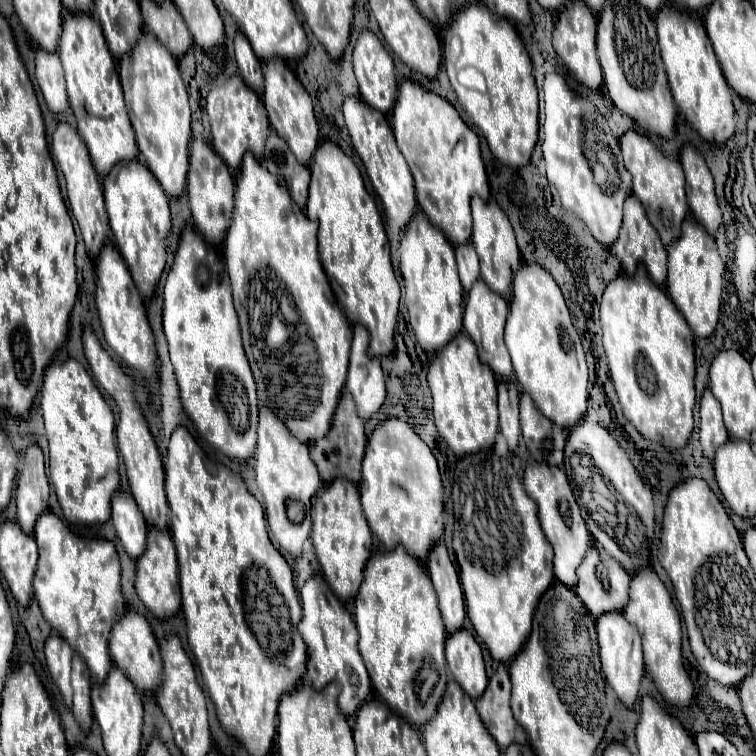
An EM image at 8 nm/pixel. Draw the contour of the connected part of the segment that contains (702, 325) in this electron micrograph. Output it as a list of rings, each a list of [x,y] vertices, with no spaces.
[[[687,219],[683,223],[683,233],[677,241],[667,247],[669,253],[669,279],[667,293],[681,315],[687,319],[695,337],[709,337],[715,331],[721,307],[721,283],[723,283],[723,263],[717,253],[715,239],[695,221]]]

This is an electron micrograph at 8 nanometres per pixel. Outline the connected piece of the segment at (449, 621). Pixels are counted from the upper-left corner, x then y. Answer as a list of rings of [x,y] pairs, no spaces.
[[[439,543],[431,549],[429,561],[427,561],[427,573],[429,573],[435,593],[437,593],[439,609],[441,609],[441,615],[445,621],[445,631],[451,635],[463,627],[465,601],[463,601],[463,589],[459,585],[457,571],[455,571],[443,543]]]

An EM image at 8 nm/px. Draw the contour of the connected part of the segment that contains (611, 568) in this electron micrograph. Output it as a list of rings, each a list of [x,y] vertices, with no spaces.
[[[593,545],[587,551],[587,557],[583,559],[583,563],[577,569],[577,577],[579,577],[579,583],[577,583],[577,589],[575,589],[577,597],[583,601],[583,605],[587,607],[587,611],[593,617],[599,617],[599,615],[611,613],[611,611],[621,611],[627,605],[631,577],[627,575],[627,571],[619,563],[615,563],[615,559],[611,559],[603,551],[603,547]]]

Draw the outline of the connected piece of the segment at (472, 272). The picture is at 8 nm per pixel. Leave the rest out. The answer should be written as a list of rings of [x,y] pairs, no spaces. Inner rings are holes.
[[[465,243],[465,245],[455,247],[455,255],[457,255],[457,265],[459,265],[459,279],[461,279],[461,285],[467,293],[471,289],[471,285],[479,279],[477,251],[471,243]]]

